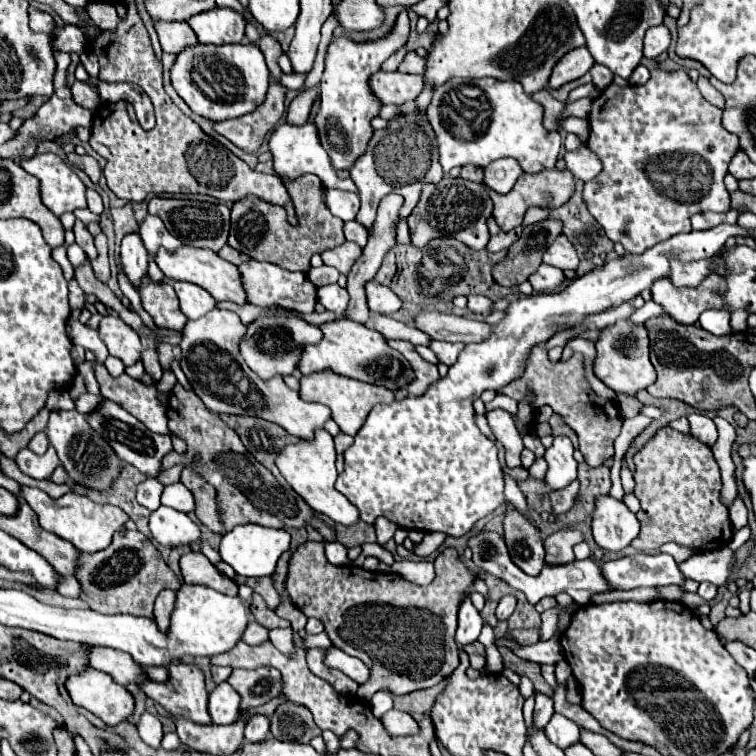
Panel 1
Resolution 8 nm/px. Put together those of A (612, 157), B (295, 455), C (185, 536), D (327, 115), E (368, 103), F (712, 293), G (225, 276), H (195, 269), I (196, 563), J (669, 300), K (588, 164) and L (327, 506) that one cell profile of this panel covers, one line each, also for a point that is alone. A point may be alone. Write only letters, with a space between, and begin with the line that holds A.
A
B L
C
D E
F J
G H
I
K

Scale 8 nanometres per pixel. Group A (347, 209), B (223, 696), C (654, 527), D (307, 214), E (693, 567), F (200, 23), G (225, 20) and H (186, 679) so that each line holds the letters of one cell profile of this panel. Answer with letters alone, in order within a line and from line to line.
A
B
C
D
E
F G
H

